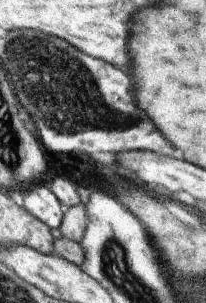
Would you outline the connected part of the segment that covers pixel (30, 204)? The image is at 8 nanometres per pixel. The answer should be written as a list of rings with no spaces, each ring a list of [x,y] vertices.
[[[34,182],[18,190],[23,199],[23,207],[33,218],[43,222],[51,230],[58,228],[63,216],[63,206],[45,183]]]

